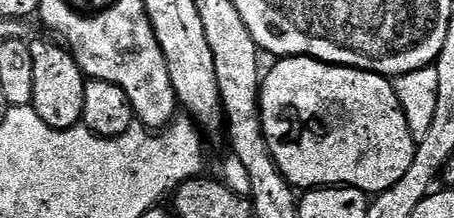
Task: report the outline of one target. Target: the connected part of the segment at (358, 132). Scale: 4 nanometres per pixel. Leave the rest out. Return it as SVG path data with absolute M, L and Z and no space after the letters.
M306 55L282 57L275 63L278 64L270 72L268 70L265 72L258 96L258 109L262 113L262 128L264 137L268 141L268 149L272 153L276 165L282 170L282 175L286 178L287 183L298 189L341 185L355 187L367 193L377 193L387 191L389 187L396 185L396 181L400 181L400 177L404 177L404 173L408 173L408 165L412 165L416 140L410 132L406 115L394 92L393 82L387 76L378 75L374 71L361 71L355 67L340 67L337 63L321 63L319 59L309 59Z

